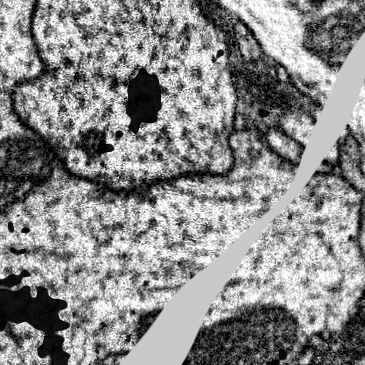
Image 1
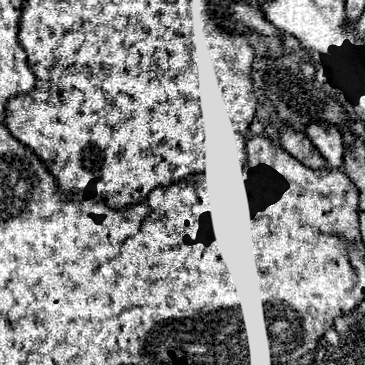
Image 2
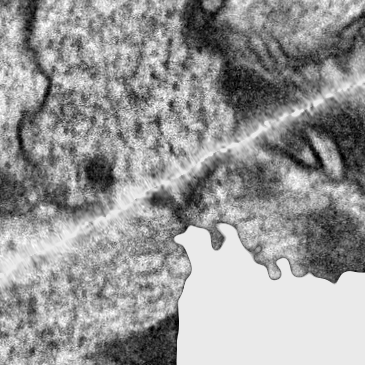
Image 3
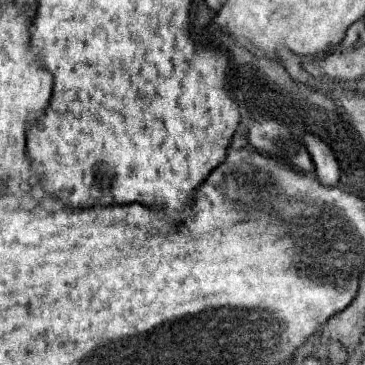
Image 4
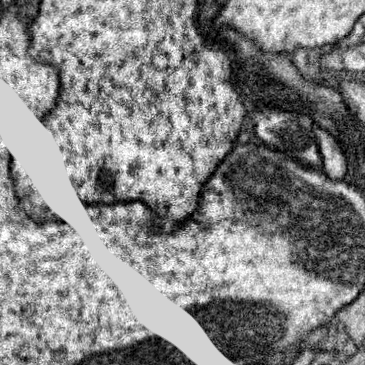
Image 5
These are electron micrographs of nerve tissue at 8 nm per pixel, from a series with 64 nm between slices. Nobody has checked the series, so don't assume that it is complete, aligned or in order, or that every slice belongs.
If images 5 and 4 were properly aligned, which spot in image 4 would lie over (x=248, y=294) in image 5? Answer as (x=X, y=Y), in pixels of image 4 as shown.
(x=241, y=301)

